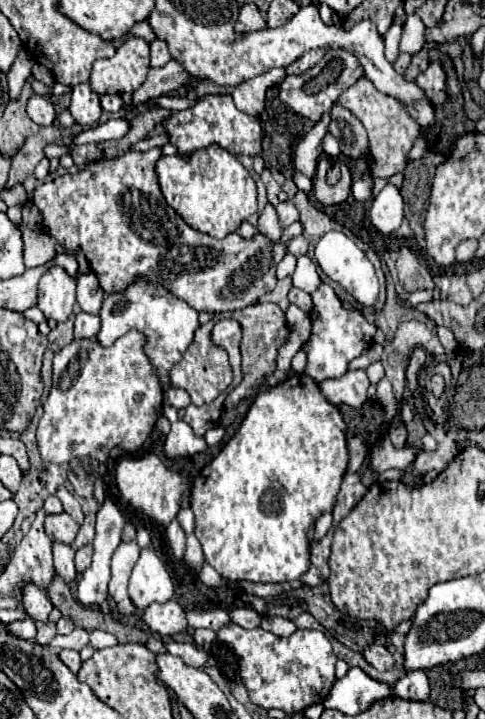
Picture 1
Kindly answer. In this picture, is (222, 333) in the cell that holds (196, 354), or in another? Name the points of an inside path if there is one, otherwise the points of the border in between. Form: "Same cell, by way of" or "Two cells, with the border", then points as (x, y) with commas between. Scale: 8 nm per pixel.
Two cells, with the border (216, 323), (211, 332), (211, 342), (227, 352), (228, 361), (232, 368)

